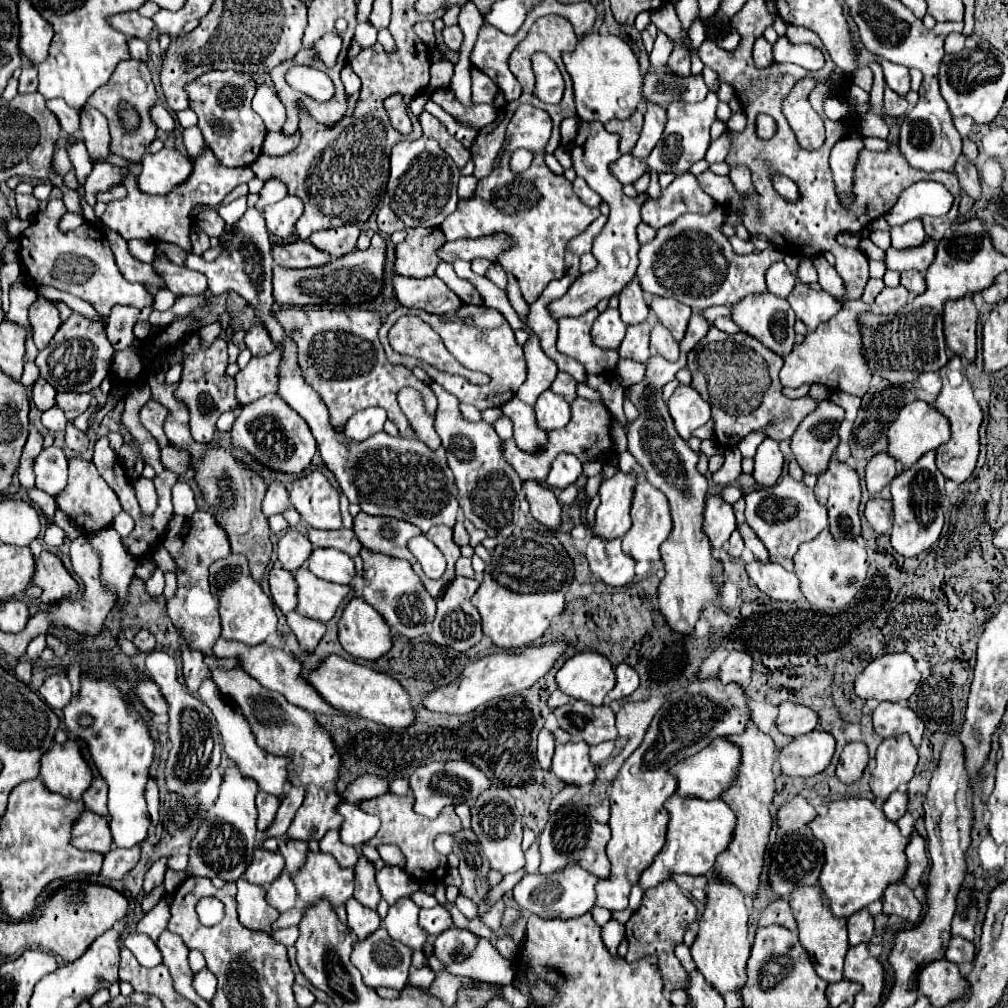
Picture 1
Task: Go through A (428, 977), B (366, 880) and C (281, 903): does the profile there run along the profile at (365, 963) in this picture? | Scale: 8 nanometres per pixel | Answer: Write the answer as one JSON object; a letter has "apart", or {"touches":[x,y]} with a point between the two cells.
{"A":{"touches":[409,976]},"B":"apart","C":"apart"}

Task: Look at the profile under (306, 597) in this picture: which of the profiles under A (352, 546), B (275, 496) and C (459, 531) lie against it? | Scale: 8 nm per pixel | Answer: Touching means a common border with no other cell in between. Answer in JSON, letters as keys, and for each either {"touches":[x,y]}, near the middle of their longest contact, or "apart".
{"A":"apart","B":"apart","C":"apart"}

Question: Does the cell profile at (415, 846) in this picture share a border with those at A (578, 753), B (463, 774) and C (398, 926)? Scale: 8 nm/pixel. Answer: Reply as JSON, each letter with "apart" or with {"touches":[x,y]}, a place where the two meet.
{"A":"apart","B":{"touches":[422,814]},"C":"apart"}

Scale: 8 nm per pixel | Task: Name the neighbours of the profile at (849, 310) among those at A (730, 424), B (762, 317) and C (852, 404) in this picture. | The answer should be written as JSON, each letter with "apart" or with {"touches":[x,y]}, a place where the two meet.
{"A":{"touches":[779,374]},"B":{"touches":[790,351]},"C":{"touches":[845,393]}}

